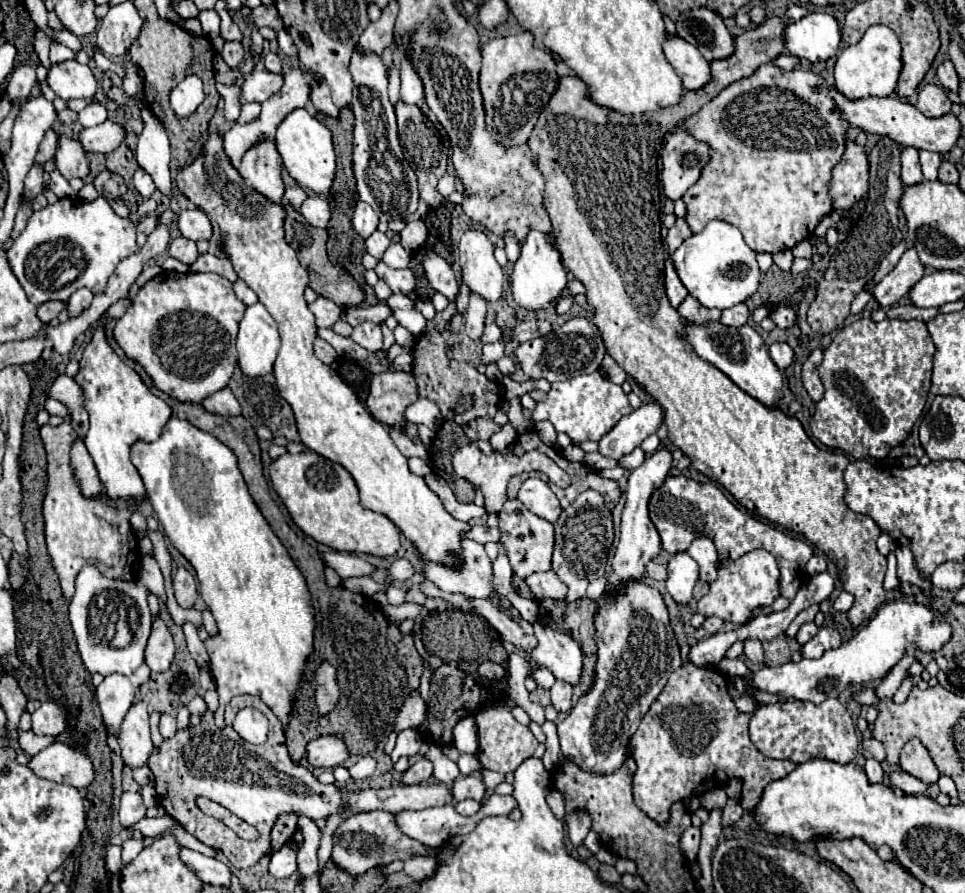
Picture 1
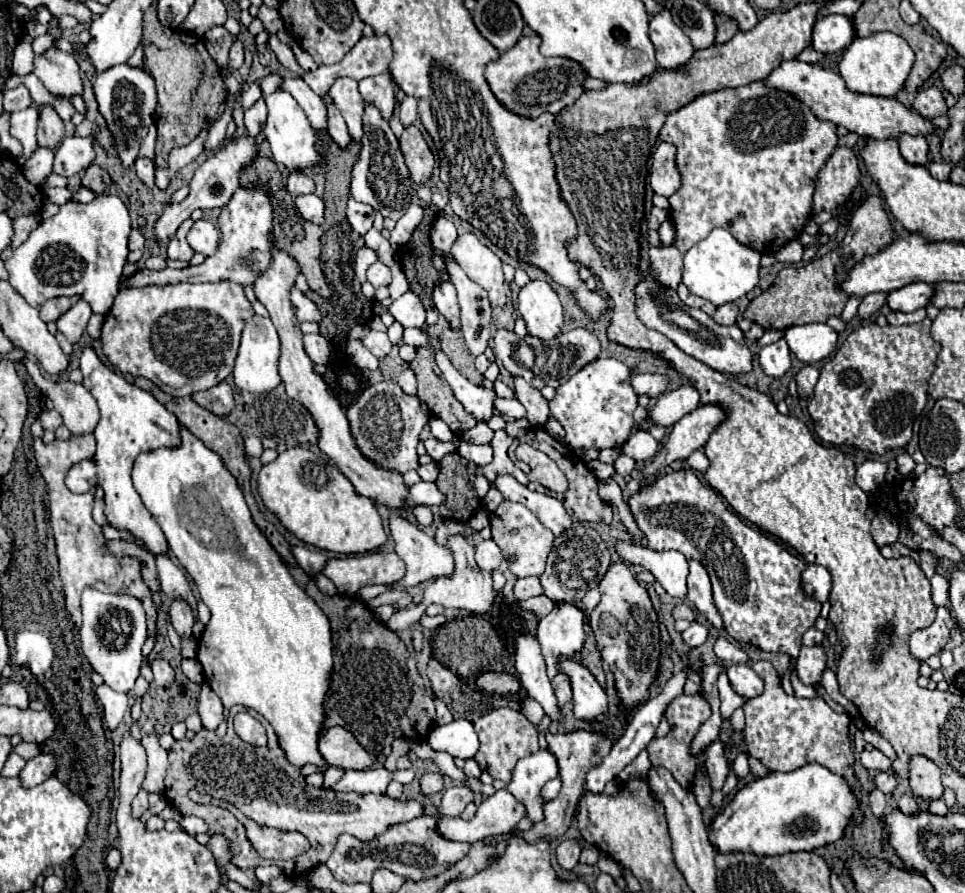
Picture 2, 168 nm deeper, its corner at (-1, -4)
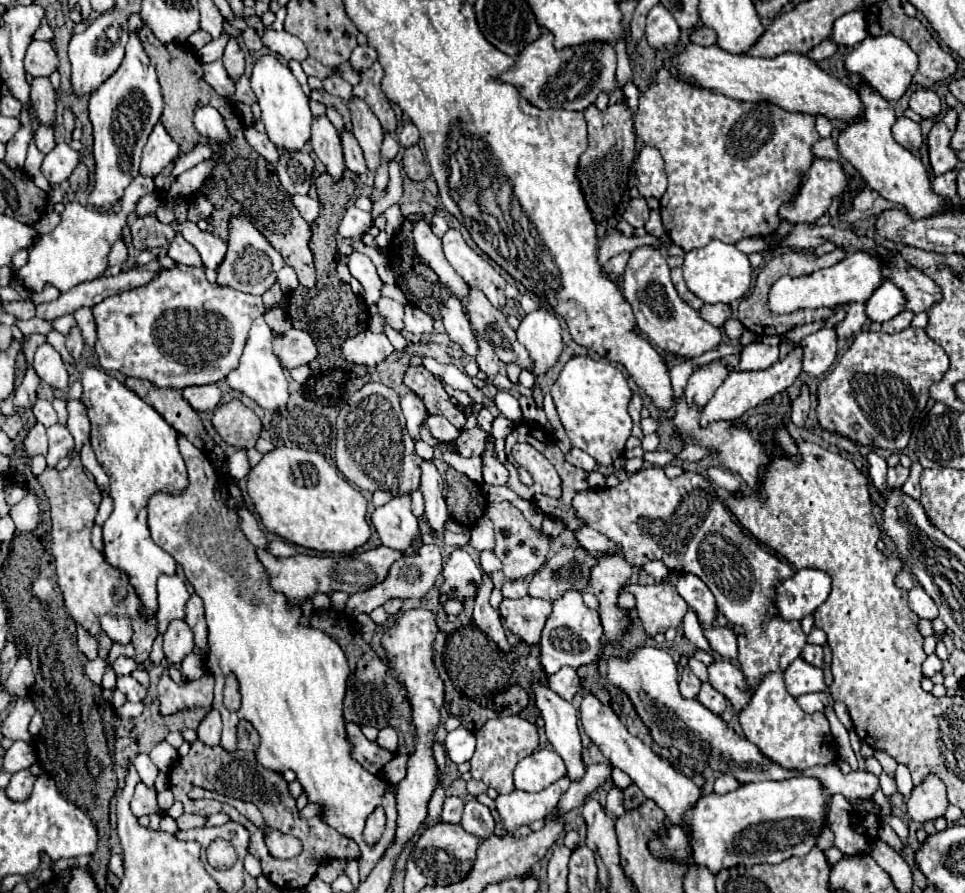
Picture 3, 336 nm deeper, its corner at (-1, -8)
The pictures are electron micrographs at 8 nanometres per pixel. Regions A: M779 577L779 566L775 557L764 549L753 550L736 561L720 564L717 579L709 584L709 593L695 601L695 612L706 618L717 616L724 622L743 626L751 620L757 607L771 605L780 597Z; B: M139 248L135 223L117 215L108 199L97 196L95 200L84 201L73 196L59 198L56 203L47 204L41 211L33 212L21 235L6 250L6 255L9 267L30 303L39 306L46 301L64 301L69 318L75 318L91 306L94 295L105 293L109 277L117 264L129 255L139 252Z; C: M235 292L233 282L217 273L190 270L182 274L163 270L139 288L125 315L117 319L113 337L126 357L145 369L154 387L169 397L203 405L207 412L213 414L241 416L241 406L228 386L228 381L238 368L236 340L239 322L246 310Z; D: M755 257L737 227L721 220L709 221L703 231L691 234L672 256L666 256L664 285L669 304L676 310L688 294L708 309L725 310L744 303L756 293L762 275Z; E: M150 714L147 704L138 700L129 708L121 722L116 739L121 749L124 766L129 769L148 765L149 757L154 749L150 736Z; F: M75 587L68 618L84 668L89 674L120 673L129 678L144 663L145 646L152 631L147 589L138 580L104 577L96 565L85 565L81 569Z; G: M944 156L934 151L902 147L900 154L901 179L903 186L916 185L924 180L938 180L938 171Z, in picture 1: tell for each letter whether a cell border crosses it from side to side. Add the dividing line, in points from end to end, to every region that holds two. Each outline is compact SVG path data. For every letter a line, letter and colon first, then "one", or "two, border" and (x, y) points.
A: one
B: two, border (94, 294), (88, 288), (81, 287), (65, 301)
C: two, border (227, 386), (225, 385), (209, 394), (200, 403)
D: two, border (670, 256), (669, 258), (672, 261), (676, 274), (688, 293)
E: one
F: one
G: two, border (920, 150), (918, 156), (924, 179)

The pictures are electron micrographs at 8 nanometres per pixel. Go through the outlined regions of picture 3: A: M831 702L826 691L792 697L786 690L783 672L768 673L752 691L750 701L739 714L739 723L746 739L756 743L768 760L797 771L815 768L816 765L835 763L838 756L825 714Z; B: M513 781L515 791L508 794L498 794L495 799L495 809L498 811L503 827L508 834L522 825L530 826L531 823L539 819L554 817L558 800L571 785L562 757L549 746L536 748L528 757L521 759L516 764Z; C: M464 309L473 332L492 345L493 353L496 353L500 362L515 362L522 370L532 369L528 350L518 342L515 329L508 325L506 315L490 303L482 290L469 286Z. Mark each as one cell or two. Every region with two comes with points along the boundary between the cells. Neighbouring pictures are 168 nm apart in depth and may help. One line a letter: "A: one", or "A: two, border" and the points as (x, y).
A: two, border (796, 698), (797, 703), (807, 713), (824, 713)
B: two, border (566, 776), (558, 778), (535, 792), (521, 789), (515, 790)
C: one

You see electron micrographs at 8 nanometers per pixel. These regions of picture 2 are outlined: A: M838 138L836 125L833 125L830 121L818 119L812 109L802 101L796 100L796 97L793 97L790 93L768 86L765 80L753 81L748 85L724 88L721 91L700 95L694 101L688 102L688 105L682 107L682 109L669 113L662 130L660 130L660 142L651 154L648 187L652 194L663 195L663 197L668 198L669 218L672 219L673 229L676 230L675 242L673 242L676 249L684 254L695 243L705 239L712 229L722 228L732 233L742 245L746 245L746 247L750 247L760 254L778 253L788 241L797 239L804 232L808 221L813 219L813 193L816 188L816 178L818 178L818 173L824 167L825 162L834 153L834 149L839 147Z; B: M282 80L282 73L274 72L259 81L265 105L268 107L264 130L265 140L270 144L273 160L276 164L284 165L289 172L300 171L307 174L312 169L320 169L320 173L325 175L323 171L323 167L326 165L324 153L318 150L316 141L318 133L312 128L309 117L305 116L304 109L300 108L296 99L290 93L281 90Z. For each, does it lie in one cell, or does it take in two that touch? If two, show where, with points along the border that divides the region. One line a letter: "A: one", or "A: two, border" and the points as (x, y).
A: two, border (660, 141), (671, 142), (676, 147), (675, 163), (681, 177), (681, 185), (668, 198)
B: one

